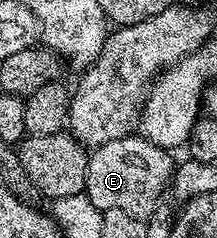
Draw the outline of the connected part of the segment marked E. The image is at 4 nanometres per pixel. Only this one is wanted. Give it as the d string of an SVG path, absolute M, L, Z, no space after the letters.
M131 133L116 141L93 148L89 152L88 173L86 174L85 194L102 212L108 209L124 209L132 213L149 217L156 205L163 202L162 190L167 190L176 166L167 148L148 141L140 133Z

